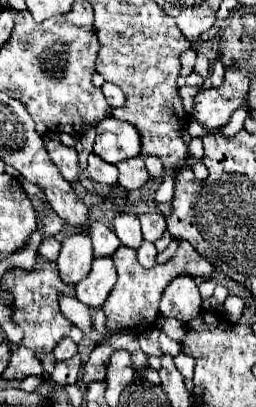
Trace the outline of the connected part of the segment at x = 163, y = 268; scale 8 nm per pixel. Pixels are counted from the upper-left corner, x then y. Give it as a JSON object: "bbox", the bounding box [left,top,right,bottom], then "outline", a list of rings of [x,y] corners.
{"bbox":[100,240,214,342],"outline":[[[186,240],[180,242],[180,248],[176,250],[176,254],[168,262],[156,264],[152,268],[144,268],[138,262],[136,252],[130,250],[130,248],[126,248],[126,246],[120,246],[120,250],[116,250],[112,254],[112,258],[114,258],[114,264],[116,264],[116,270],[118,270],[118,282],[116,282],[116,286],[112,288],[110,296],[104,302],[106,334],[100,334],[100,342],[108,340],[114,334],[134,334],[134,336],[138,337],[148,332],[150,328],[154,328],[156,318],[160,314],[160,308],[158,308],[160,298],[162,298],[166,286],[174,278],[178,278],[182,274],[188,274],[192,278],[208,278],[214,272],[214,266],[206,258],[202,258],[190,246],[190,242],[186,242]]]}

